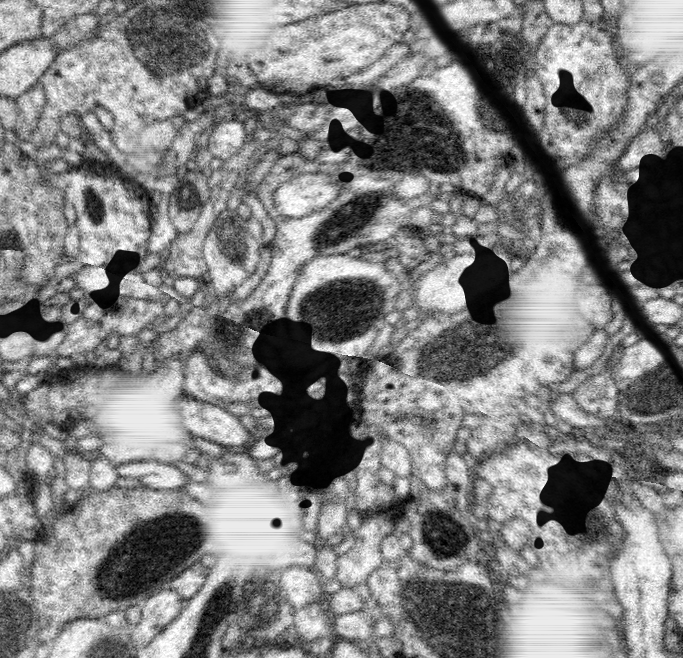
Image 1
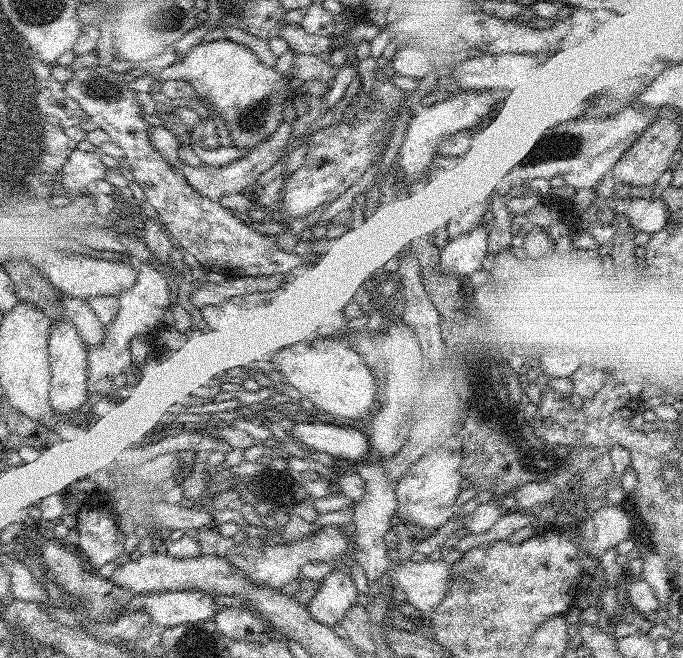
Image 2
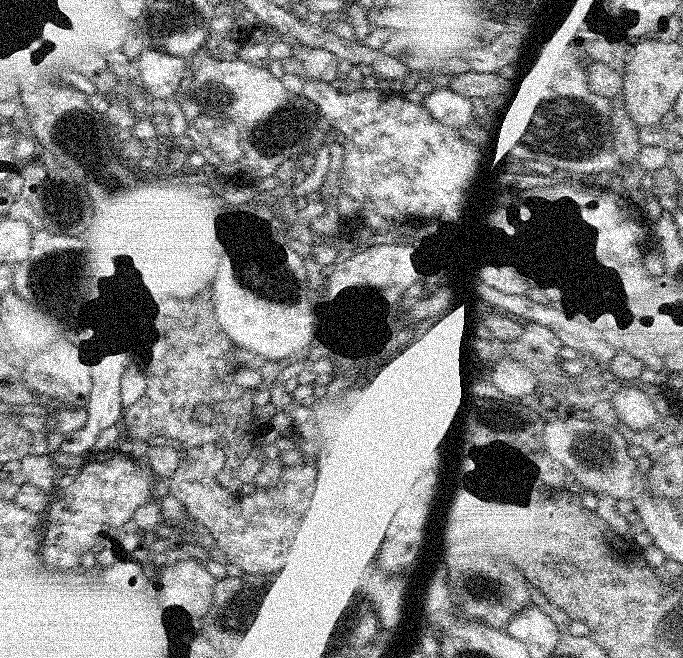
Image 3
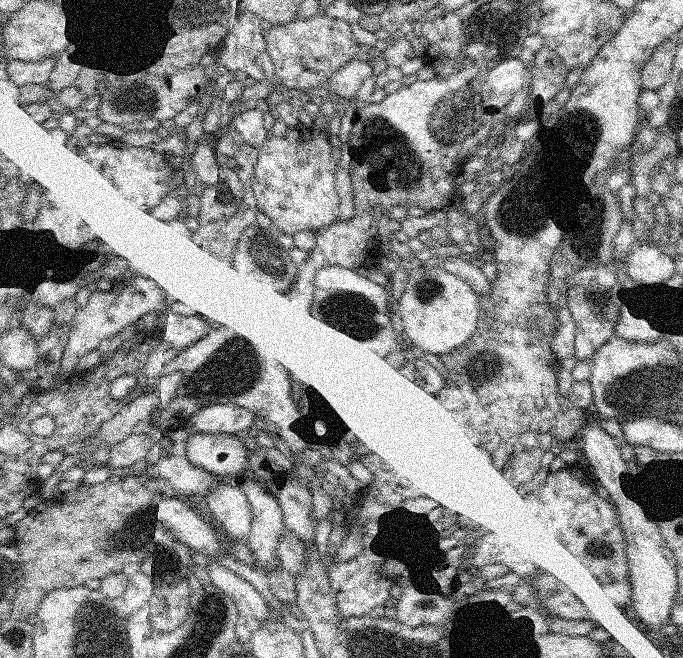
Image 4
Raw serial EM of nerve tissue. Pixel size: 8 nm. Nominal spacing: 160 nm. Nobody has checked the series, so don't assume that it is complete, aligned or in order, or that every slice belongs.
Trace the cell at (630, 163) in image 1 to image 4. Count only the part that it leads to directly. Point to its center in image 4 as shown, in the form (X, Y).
(655, 72)

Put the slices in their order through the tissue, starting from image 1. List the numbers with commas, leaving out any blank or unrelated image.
1, 4, 3, 2

